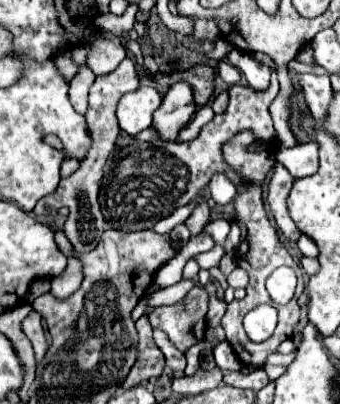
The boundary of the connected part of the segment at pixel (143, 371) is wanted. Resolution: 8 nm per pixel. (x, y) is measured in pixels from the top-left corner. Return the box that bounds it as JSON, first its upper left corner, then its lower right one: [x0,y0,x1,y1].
[123,314,165,388]

